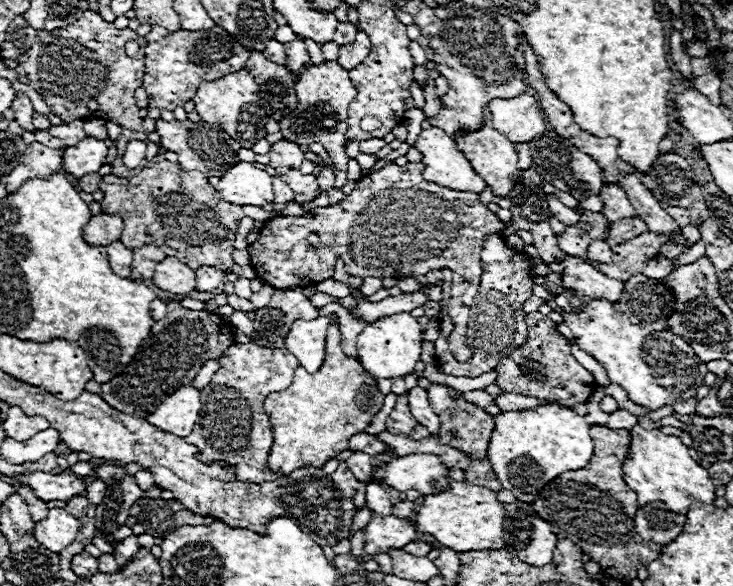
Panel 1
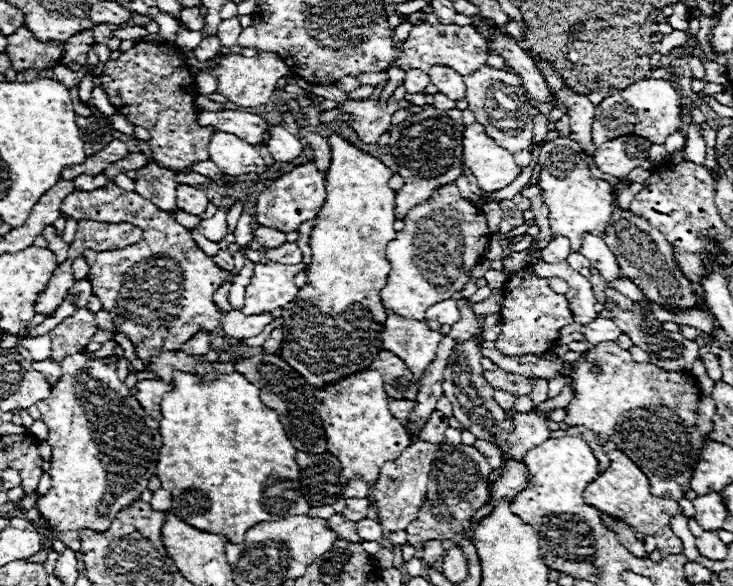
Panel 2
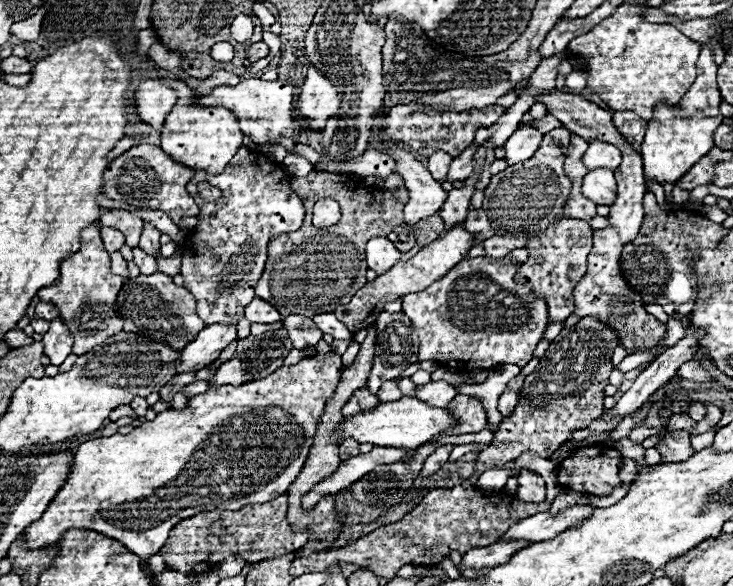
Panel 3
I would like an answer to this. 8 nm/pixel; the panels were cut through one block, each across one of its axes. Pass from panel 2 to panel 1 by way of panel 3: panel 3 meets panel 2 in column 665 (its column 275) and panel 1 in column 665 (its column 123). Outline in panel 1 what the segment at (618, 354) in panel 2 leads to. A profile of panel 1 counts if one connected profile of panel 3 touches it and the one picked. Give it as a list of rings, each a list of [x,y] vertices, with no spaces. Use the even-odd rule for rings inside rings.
[[[634,426],[630,430],[630,454],[624,464],[624,480],[638,494],[638,506],[650,506],[662,502],[662,510],[638,510],[636,512],[636,532],[644,540],[652,540],[658,546],[672,542],[684,526],[686,512],[692,502],[714,502],[716,486],[706,468],[694,462],[688,454],[688,446],[680,442],[678,436],[662,434],[660,430],[644,430]],[[648,524],[672,524],[672,526],[648,526]]]

